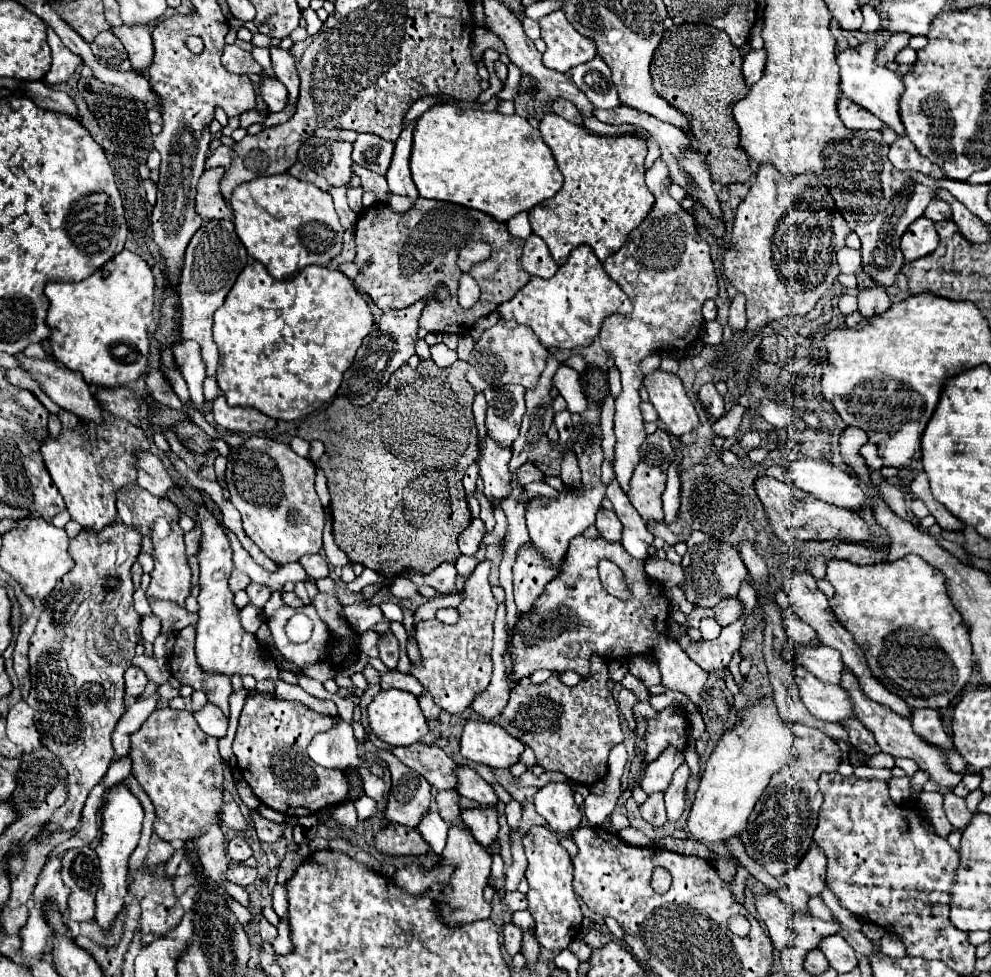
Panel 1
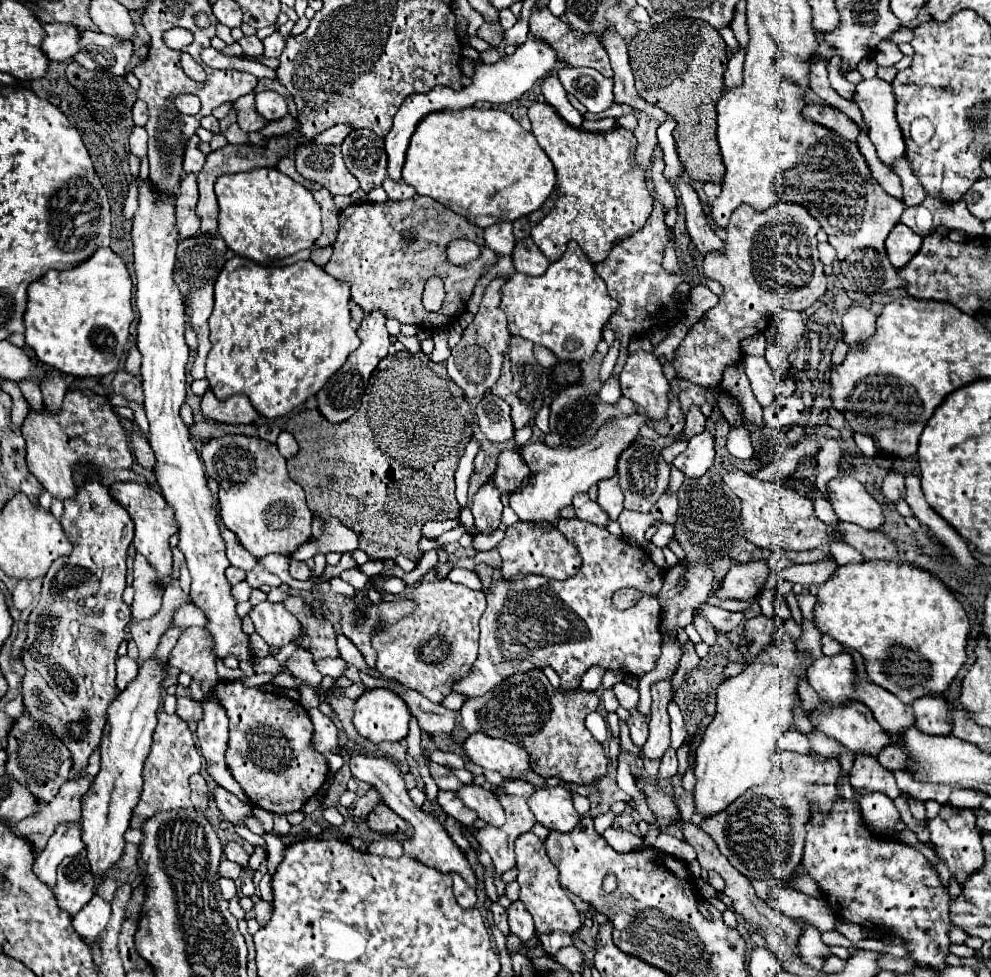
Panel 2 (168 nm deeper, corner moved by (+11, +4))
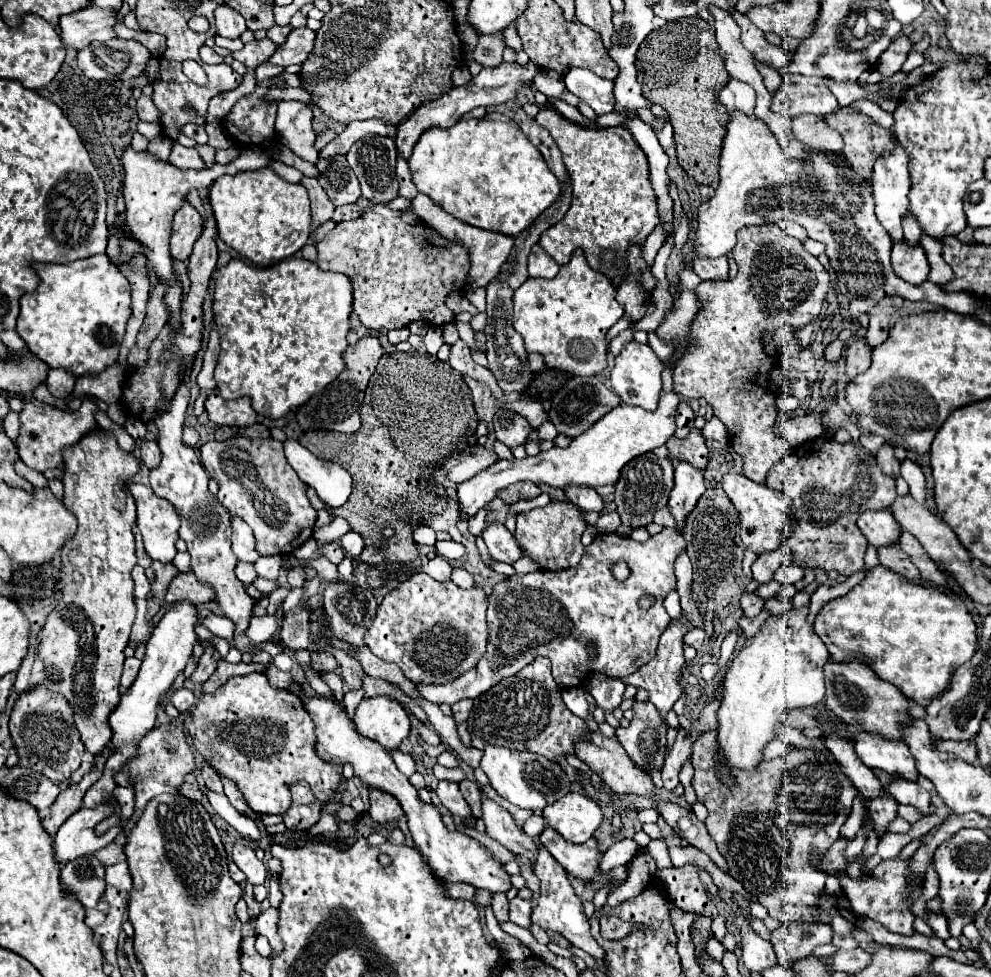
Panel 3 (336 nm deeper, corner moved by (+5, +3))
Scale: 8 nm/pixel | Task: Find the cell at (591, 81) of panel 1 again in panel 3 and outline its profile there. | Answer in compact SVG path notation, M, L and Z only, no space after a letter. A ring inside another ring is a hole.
M572 67L564 75L564 83L566 83L566 89L574 93L578 99L582 99L584 103L588 103L596 115L604 115L614 109L614 93L612 93L614 83L612 81L606 81L594 75L592 71Z

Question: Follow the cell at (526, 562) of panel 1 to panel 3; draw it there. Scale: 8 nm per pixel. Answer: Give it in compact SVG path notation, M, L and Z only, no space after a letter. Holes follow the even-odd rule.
M552 501L546 507L538 507L526 513L518 515L516 523L516 533L514 537L518 539L522 553L534 559L542 569L548 571L560 571L560 569L570 569L576 567L582 553L584 545L580 543L582 533L586 531L588 523L582 517L582 509L572 503L572 501Z

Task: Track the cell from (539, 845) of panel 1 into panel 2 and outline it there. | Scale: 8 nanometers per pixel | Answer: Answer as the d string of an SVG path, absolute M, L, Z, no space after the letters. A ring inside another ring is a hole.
M524 832L516 840L516 868L518 868L518 878L516 882L520 884L520 900L526 906L526 910L532 914L534 924L536 924L536 934L550 934L550 932L568 932L574 934L580 930L580 914L566 896L564 888L558 882L558 870L552 864L552 860L546 854L544 842L534 834L534 832Z

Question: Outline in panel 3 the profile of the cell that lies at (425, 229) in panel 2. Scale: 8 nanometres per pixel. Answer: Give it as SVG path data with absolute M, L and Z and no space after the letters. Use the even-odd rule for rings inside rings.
M368 211L364 217L356 221L344 221L338 223L322 241L316 243L318 259L316 265L326 271L338 271L344 273L354 291L354 313L360 317L360 323L368 329L400 329L410 325L412 321L424 321L428 325L442 327L444 323L454 321L454 313L444 305L444 299L454 293L462 291L466 285L466 271L468 271L468 259L466 249L458 247L458 243L450 243L448 239L442 239L432 227L426 227L424 223L408 225L400 217L386 219L374 211Z

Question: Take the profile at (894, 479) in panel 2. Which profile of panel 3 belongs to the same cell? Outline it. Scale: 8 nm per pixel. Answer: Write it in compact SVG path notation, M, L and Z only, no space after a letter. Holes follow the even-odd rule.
M884 443L876 453L876 461L878 461L880 469L890 477L896 477L900 473L900 461L894 455L894 445Z

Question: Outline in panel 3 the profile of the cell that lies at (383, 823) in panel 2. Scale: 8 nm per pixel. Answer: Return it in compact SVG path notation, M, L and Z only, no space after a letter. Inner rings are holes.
M368 787L370 789L370 817L376 823L388 823L388 821L396 821L398 817L404 815L398 799L386 791L380 791L378 787Z

